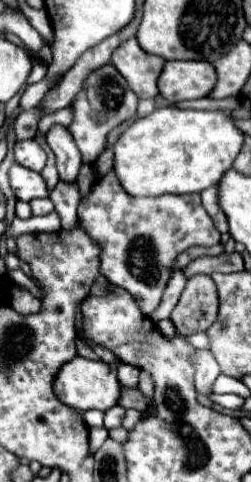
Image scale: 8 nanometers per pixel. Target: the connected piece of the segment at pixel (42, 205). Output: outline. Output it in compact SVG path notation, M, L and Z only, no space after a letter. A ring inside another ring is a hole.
M31 199L29 205L31 205L33 215L47 215L47 213L53 211L53 203L51 203L51 199Z

